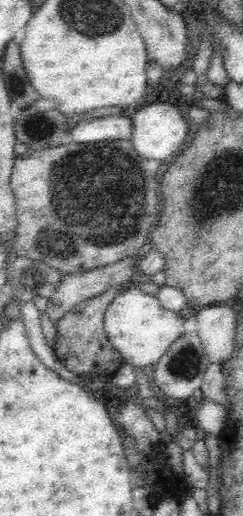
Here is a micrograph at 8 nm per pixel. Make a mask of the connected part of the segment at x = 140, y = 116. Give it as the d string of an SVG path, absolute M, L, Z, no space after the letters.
M150 100L147 103L142 103L137 106L136 109L130 112L131 125L131 145L135 152L147 160L165 160L169 156L173 156L178 153L178 151L183 148L191 135L192 123L188 120L188 117L183 116L179 112L179 108L173 104L155 104L154 100Z

